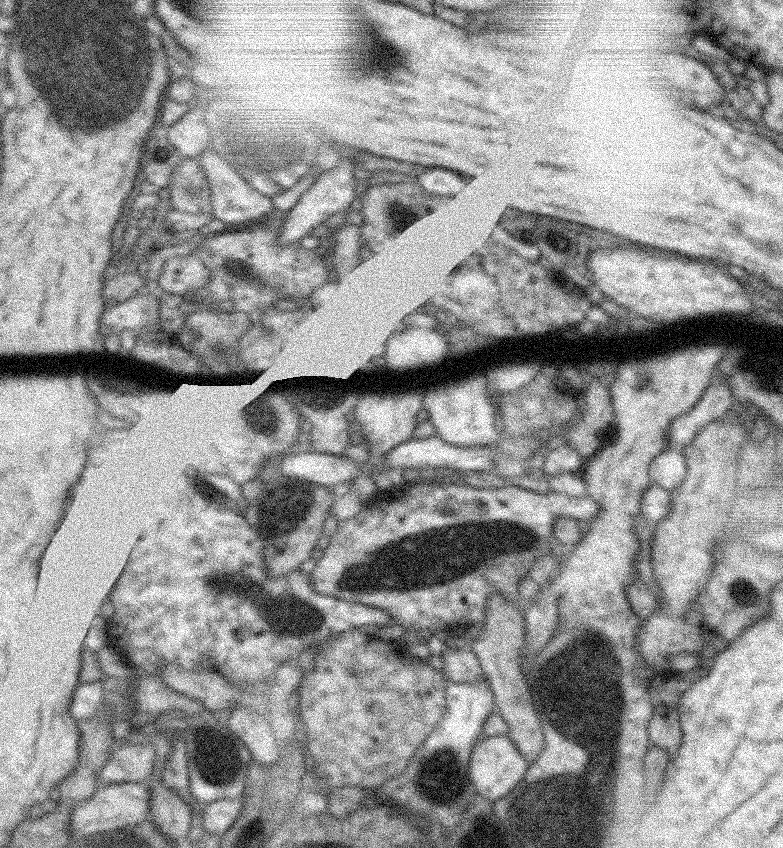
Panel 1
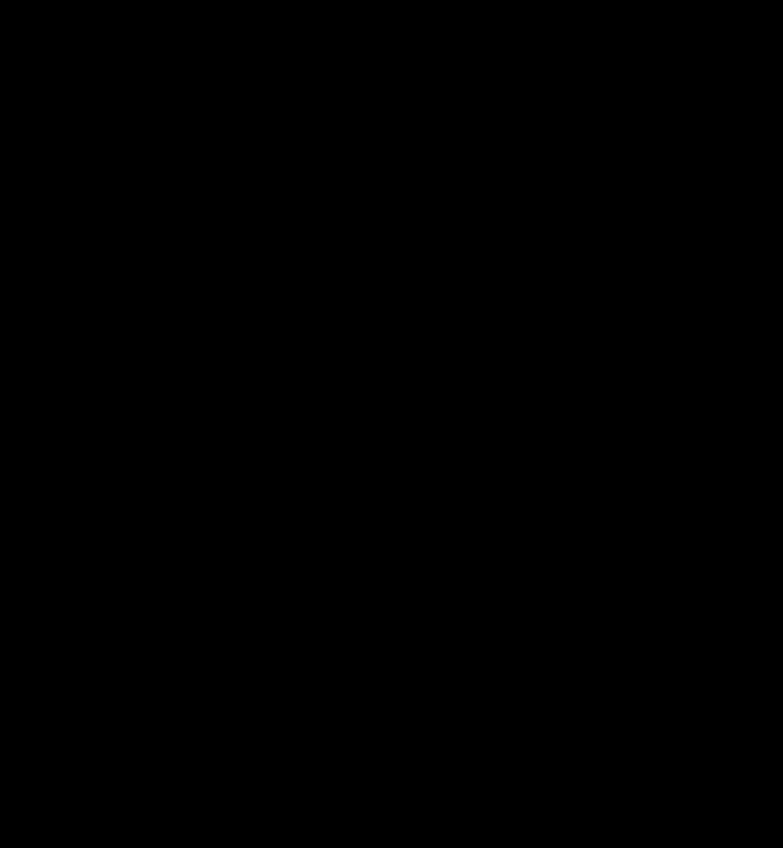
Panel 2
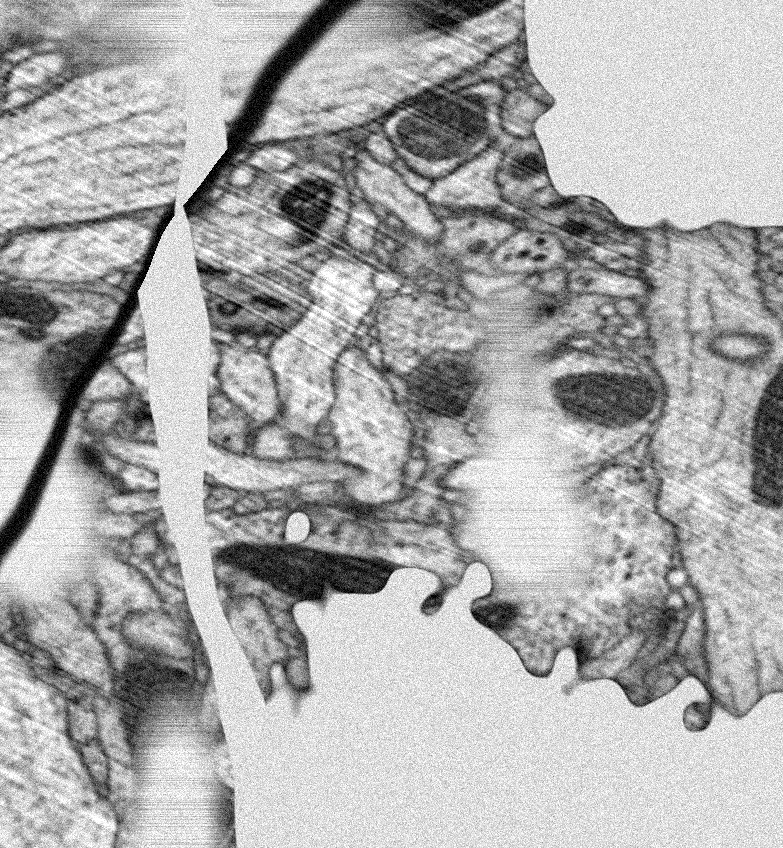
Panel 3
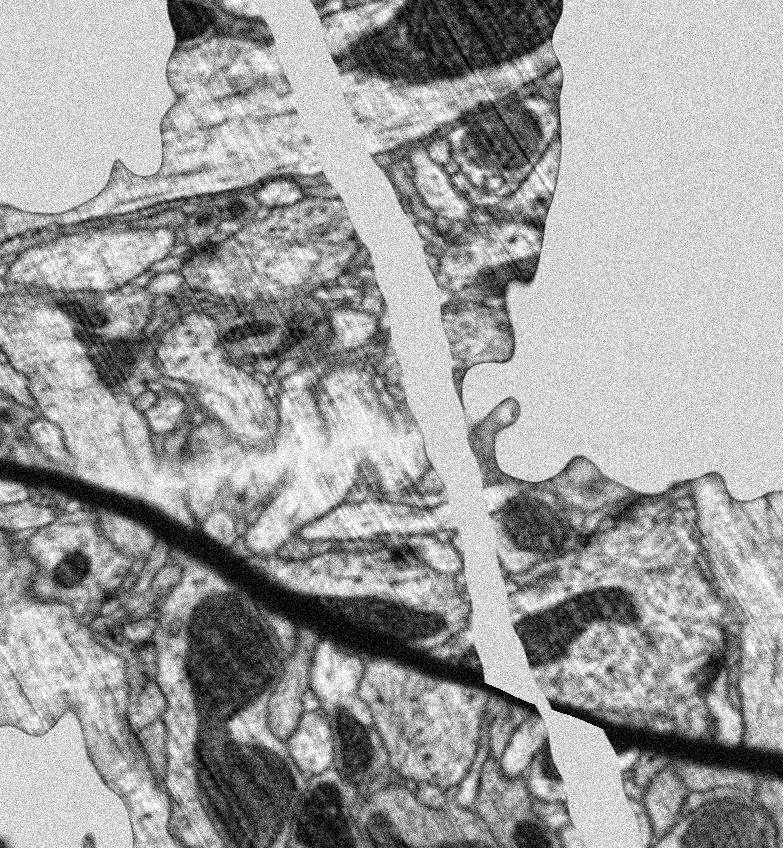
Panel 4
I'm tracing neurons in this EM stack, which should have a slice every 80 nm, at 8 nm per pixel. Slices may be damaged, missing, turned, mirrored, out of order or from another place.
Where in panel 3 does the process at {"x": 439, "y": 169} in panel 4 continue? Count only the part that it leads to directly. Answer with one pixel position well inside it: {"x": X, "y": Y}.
{"x": 379, "y": 182}

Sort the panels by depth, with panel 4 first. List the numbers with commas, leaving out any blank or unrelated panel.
4, 1, 3

